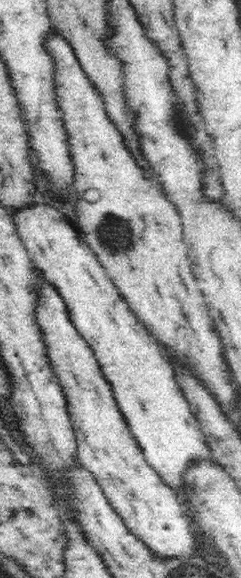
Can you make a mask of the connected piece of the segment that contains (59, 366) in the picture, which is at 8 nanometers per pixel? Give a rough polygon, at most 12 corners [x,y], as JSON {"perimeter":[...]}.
{"perimeter":[[32,269],[35,327],[75,457],[161,556],[197,551],[66,299]]}

